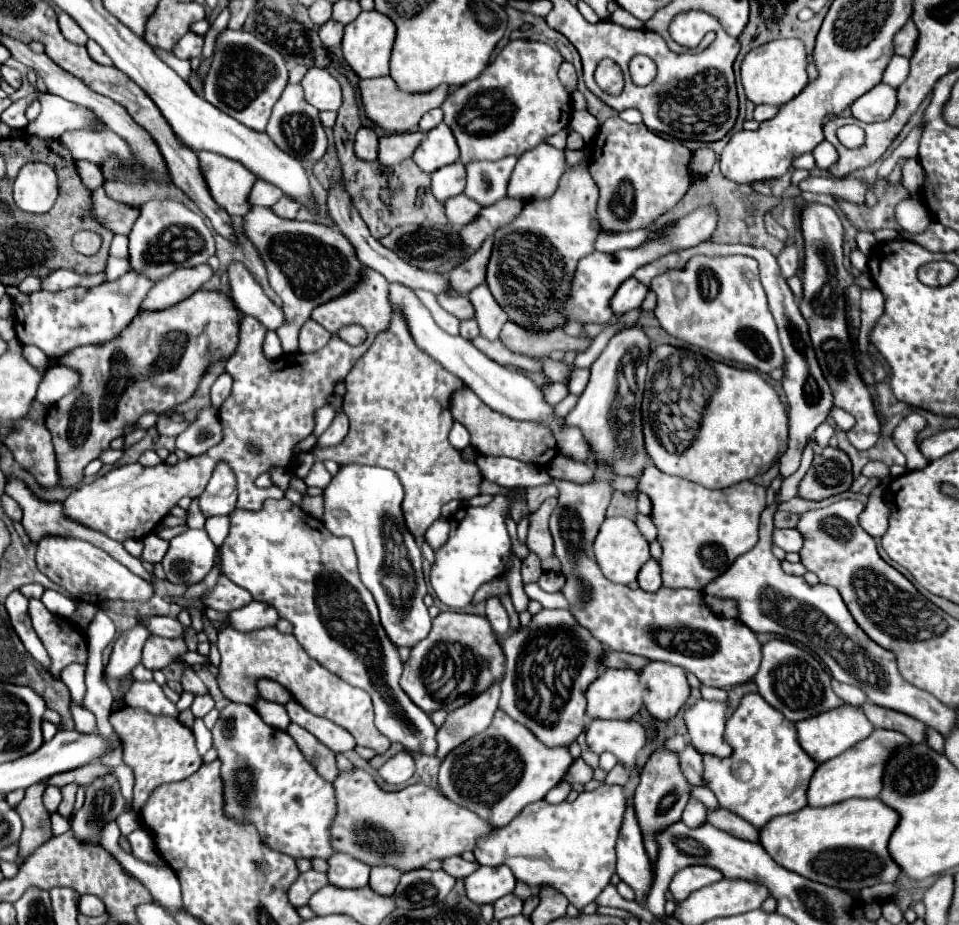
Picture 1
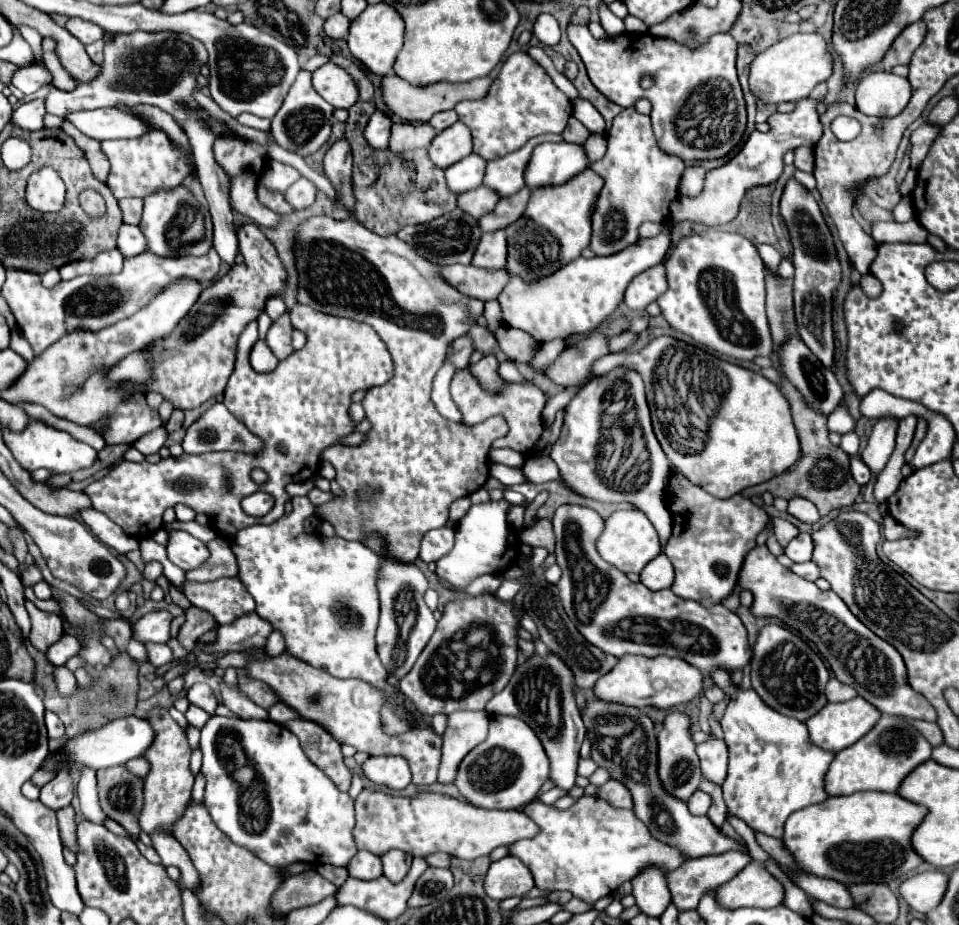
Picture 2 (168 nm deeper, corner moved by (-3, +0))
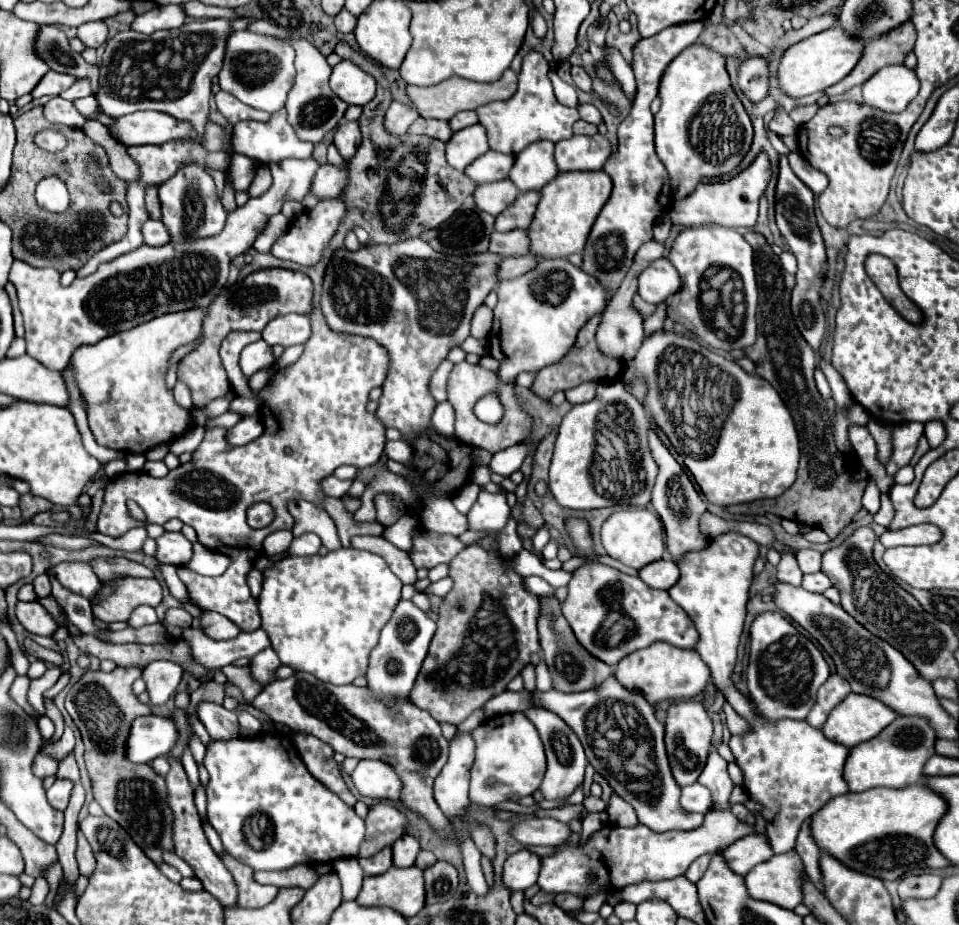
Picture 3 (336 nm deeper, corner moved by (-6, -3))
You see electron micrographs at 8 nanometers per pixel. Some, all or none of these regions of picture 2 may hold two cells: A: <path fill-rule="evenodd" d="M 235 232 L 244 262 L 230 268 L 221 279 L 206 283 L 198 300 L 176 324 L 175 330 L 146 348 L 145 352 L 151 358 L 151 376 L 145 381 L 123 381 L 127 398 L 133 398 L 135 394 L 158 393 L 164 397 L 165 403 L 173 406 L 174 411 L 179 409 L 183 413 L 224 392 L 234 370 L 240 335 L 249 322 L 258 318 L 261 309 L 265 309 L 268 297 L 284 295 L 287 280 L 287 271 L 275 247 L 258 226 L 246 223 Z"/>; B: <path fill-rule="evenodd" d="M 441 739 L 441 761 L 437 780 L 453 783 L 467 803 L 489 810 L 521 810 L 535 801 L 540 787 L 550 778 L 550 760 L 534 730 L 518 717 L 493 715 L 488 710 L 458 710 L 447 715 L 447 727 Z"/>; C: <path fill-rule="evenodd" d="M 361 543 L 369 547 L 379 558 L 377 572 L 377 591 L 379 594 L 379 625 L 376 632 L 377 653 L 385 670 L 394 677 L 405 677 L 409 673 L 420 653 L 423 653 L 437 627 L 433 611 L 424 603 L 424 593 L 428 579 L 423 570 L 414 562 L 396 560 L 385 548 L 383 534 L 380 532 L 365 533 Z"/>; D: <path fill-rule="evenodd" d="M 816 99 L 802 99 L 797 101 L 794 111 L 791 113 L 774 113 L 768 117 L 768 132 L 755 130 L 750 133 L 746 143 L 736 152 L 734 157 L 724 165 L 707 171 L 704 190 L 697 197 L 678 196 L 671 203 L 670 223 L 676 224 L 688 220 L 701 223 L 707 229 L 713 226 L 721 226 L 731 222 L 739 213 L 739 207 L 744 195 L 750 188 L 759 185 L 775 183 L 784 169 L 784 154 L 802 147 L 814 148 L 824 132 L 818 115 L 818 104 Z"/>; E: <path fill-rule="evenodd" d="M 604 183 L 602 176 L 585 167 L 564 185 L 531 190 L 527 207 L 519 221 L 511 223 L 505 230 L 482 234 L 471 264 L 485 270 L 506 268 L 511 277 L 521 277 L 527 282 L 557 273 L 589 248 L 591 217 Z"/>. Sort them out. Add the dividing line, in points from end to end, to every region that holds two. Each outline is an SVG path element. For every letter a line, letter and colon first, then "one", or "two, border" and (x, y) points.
A: one
B: two, border (491, 716), (488, 721), (486, 737), (463, 757), (456, 769), (453, 782)
C: one
D: one
E: two, border (505, 230), (506, 249), (505, 267)

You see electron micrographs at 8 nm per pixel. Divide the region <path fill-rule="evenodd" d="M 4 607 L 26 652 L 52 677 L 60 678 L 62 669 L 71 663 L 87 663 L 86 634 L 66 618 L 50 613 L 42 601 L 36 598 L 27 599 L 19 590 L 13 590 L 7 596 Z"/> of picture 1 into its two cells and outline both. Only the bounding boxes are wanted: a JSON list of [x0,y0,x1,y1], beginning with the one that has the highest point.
[[4,590,50,672],[28,598,87,678]]

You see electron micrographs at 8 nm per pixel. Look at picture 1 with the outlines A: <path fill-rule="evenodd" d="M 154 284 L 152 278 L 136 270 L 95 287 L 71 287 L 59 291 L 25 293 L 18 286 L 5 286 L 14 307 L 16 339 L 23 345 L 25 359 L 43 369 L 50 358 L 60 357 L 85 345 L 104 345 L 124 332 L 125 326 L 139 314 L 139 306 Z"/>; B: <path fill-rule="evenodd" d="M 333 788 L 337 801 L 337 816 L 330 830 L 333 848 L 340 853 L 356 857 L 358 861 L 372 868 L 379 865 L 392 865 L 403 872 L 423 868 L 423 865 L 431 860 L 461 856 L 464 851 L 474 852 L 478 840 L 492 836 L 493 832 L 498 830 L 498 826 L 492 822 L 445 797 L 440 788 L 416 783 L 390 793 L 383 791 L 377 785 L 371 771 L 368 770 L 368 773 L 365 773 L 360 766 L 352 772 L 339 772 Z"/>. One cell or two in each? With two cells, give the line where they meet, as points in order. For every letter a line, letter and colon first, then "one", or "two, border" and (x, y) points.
A: two, border (23, 346), (25, 344), (33, 344), (49, 358)
B: one

